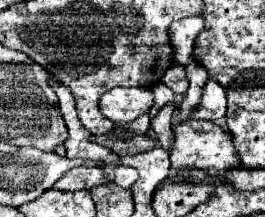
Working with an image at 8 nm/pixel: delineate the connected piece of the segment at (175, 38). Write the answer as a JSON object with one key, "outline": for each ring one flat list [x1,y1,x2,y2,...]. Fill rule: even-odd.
{"outline":[[202,16,186,17,170,26,170,44,174,48,174,60,178,64,192,62,194,42,204,27,205,21]]}

